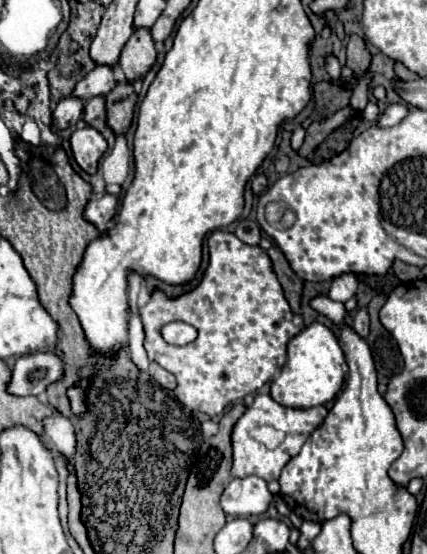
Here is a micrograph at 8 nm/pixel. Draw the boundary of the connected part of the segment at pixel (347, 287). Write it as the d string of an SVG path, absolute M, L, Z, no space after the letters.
M343 274L333 280L329 298L335 302L347 302L357 292L357 278L353 274Z

